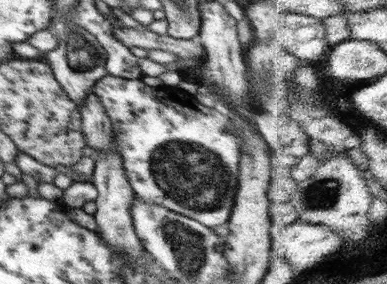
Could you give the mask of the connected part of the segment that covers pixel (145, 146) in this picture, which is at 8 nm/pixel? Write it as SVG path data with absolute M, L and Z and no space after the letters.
M108 75L98 80L93 90L110 117L113 136L118 139L118 151L122 155L122 167L136 199L166 208L211 229L229 222L237 194L242 133L228 114L219 108L209 107L208 114L204 114L198 108L184 106L174 98L168 98L168 90L158 92L146 85L142 78L126 79Z

